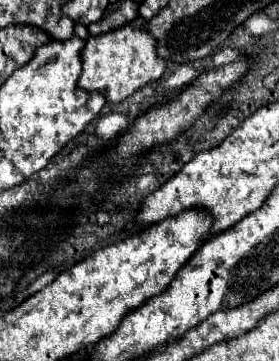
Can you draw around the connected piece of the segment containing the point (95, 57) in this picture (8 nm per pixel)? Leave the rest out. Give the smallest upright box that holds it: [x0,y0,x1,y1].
[78,17,166,103]

